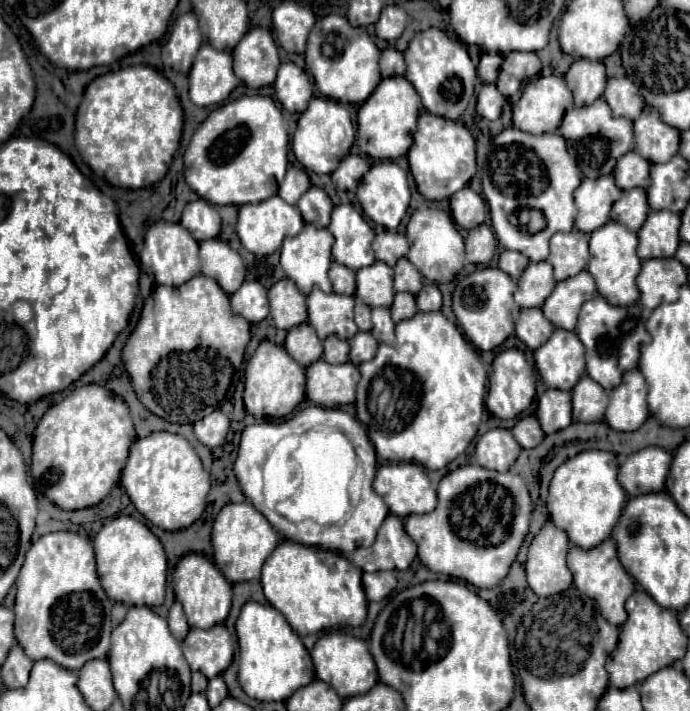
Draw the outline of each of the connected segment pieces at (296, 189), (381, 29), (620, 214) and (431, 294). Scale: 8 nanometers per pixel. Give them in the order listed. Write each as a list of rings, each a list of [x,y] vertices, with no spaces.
[[[289,166],[287,176],[285,176],[283,184],[279,186],[279,196],[289,204],[297,204],[301,194],[305,194],[305,190],[309,190],[309,188],[311,188],[311,182],[309,182],[307,172],[301,168]]]
[[[395,4],[385,6],[385,10],[381,10],[379,22],[375,24],[375,34],[381,40],[393,42],[401,36],[403,28],[405,28],[405,22],[407,22],[407,14],[401,6],[395,6]]]
[[[625,190],[621,198],[613,204],[611,220],[637,232],[647,218],[647,210],[649,206],[645,200],[645,190]]]
[[[425,284],[415,298],[417,298],[417,308],[423,312],[431,312],[431,310],[441,308],[441,292],[435,284]]]

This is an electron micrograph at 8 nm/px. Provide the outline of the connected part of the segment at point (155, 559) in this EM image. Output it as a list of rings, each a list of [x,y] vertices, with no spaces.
[[[117,516],[109,524],[105,524],[97,536],[93,538],[95,558],[97,558],[97,574],[103,590],[115,602],[123,602],[125,606],[161,606],[165,598],[165,582],[167,582],[167,558],[157,536],[139,520],[131,516]]]

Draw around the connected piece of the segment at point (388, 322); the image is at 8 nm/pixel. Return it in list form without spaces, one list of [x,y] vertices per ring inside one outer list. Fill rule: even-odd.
[[[373,308],[373,330],[371,334],[385,344],[395,346],[395,322],[391,320],[389,308]]]

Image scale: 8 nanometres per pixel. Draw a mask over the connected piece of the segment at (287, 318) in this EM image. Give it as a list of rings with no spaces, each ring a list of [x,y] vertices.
[[[283,278],[269,288],[269,304],[275,328],[289,330],[307,320],[305,294],[289,278]]]

